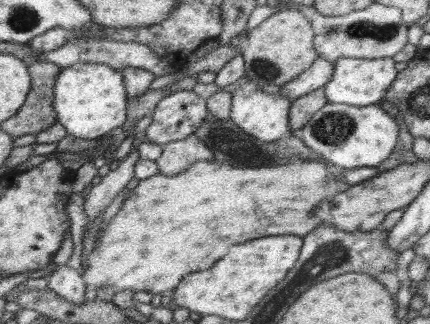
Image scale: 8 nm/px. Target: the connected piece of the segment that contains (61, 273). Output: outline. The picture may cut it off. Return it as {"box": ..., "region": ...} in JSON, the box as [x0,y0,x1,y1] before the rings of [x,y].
{"box":[47,264,86,305],"region":[[[66,264],[58,266],[53,272],[47,285],[49,290],[74,305],[86,302],[84,298],[86,285],[81,270],[75,270]]]}

